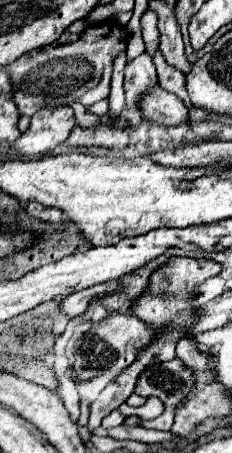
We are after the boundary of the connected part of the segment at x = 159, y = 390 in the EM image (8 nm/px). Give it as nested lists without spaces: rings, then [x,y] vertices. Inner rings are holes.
[[[156,358],[152,364],[148,364],[142,370],[134,392],[140,396],[158,396],[164,402],[166,410],[162,416],[154,420],[144,420],[142,426],[156,430],[170,430],[176,408],[194,390],[194,380],[196,380],[194,372],[180,358],[168,362],[160,362]]]

